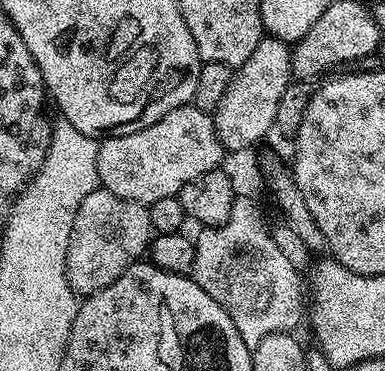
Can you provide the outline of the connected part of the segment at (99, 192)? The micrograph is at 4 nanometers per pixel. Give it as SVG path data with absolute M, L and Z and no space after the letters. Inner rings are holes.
M101 186L81 202L77 209L77 218L73 218L73 230L69 234L67 251L67 277L69 286L80 297L92 296L95 292L105 290L129 266L148 251L153 239L148 205L129 202L129 198L117 198Z

